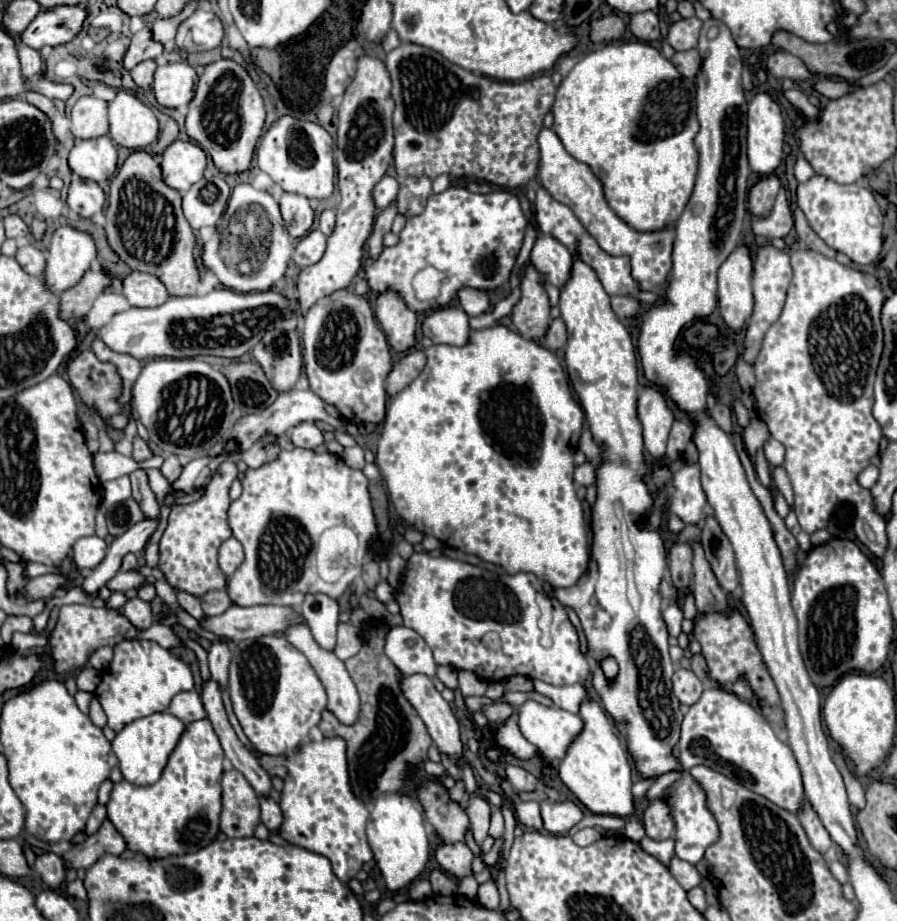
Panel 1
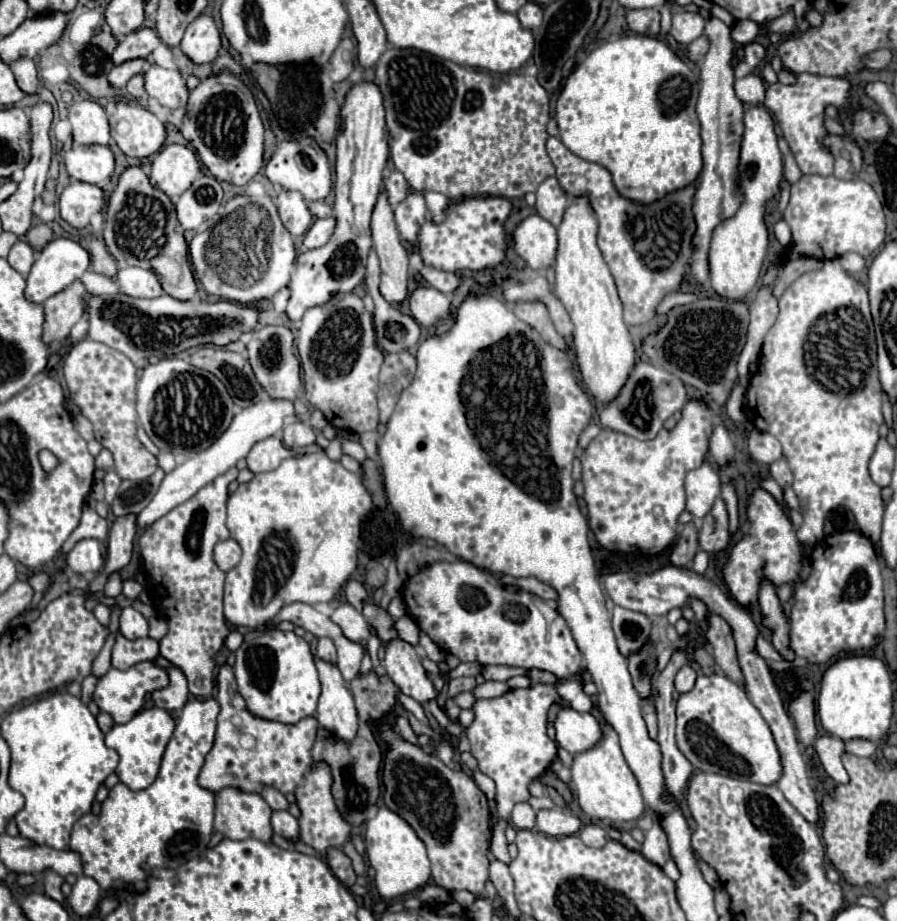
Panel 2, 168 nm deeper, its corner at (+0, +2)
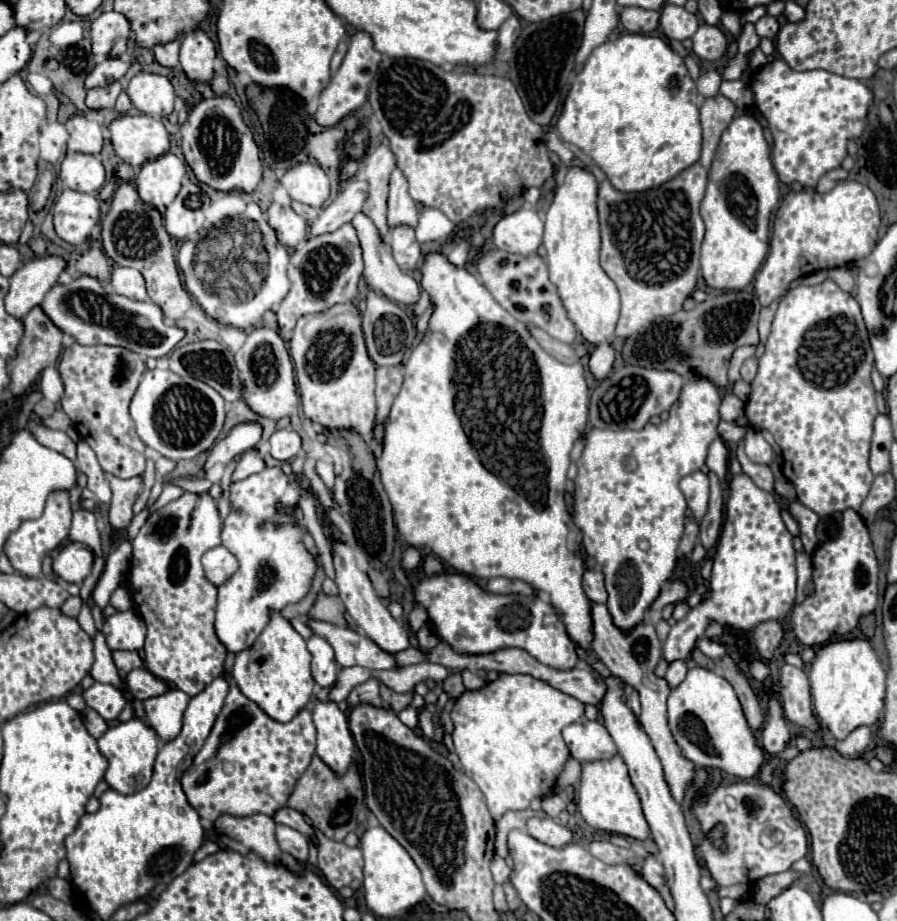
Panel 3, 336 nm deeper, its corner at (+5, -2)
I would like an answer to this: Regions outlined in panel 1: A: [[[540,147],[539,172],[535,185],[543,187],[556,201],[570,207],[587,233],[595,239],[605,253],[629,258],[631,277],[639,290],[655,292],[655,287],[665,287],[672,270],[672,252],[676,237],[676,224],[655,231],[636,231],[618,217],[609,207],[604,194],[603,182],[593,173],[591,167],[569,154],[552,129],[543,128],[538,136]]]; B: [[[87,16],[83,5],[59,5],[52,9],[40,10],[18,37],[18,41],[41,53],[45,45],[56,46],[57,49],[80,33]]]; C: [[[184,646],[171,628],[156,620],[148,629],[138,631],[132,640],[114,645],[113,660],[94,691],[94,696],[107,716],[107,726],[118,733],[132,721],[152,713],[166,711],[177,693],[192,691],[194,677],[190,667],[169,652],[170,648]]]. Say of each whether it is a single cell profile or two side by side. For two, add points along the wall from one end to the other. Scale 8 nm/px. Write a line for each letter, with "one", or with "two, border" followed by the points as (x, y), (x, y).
A: one
B: one
C: two, border (132, 639), (152, 640), (168, 650)

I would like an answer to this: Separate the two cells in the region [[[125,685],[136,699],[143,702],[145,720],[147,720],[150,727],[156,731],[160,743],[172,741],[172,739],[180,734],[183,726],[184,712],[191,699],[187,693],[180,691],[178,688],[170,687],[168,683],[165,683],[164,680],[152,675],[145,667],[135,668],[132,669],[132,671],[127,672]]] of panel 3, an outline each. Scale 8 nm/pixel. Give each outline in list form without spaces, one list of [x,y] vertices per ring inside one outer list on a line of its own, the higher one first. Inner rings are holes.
[[[145,667],[135,668],[127,672],[125,685],[134,697],[141,702],[150,697],[162,695],[162,693],[165,693],[170,688],[168,683],[152,675]]]
[[[170,687],[162,695],[145,699],[145,720],[156,731],[160,743],[172,741],[180,734],[184,712],[190,699],[187,693],[175,687]]]

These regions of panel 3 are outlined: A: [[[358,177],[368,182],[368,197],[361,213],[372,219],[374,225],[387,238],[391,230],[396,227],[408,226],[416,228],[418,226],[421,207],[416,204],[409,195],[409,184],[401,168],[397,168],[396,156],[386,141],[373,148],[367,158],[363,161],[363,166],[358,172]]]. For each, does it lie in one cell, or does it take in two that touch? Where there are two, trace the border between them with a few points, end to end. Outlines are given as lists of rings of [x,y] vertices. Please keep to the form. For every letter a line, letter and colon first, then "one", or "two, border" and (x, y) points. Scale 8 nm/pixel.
A: two, border (396, 168), (390, 173), (388, 179), (386, 199), (386, 225), (390, 230)

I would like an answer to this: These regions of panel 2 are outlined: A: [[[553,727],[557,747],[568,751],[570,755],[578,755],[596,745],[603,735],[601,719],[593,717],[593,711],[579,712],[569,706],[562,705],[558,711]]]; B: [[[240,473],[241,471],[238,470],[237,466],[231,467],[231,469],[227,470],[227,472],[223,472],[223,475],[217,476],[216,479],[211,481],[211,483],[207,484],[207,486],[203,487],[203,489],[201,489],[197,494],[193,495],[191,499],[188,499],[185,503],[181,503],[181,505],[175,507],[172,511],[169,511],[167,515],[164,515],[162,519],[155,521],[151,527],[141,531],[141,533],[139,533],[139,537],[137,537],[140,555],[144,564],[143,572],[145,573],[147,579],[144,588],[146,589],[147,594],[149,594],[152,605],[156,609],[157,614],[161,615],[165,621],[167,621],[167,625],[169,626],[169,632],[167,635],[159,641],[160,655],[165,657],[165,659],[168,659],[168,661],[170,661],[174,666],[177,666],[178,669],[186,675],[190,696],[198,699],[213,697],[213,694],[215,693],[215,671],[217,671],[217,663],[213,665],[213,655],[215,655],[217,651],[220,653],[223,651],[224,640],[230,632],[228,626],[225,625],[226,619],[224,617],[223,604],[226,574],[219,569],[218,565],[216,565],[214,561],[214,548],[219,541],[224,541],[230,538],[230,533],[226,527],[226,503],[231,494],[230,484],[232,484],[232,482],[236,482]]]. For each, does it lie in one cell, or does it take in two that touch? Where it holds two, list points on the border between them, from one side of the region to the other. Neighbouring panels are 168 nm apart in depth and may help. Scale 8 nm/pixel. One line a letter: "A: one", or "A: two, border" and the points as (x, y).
A: one
B: one

